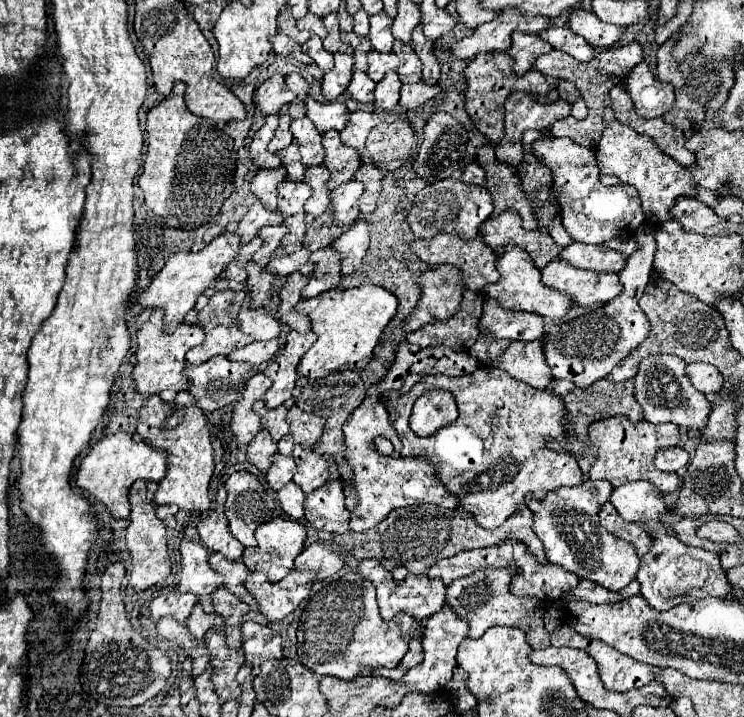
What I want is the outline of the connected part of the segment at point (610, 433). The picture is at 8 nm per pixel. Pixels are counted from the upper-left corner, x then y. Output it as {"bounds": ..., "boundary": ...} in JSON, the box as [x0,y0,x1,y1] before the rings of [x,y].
{"bounds":[589,416,681,494],"boundary":[[[613,416],[593,422],[589,426],[589,438],[597,448],[597,460],[589,470],[591,480],[605,478],[611,482],[611,486],[621,486],[631,480],[647,480],[655,484],[661,494],[671,494],[681,486],[681,478],[677,476],[677,472],[661,472],[653,464],[657,450],[677,446],[679,428],[675,424],[649,424],[645,420],[633,424],[623,416]]]}

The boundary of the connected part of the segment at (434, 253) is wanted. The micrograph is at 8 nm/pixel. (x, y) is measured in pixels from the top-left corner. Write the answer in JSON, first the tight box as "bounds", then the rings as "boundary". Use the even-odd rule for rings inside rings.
{"bounds":[411,234,499,292],"boundary":[[[437,234],[435,238],[429,238],[429,240],[415,240],[411,250],[415,250],[415,254],[427,264],[453,264],[453,266],[457,266],[463,272],[463,282],[467,282],[469,290],[479,292],[479,290],[483,290],[483,286],[499,282],[499,272],[495,268],[497,254],[493,252],[491,246],[487,246],[483,242],[481,234],[475,240],[461,240],[457,234]]]}

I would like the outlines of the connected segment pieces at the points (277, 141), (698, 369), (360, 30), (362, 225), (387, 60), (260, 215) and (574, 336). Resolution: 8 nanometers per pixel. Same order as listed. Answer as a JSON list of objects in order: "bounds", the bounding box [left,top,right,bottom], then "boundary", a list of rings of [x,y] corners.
[{"bounds":[269,106,293,152],"boundary":[[[283,106],[281,108],[281,114],[279,114],[279,128],[277,128],[277,132],[275,132],[275,136],[271,138],[271,142],[269,142],[269,150],[271,152],[279,152],[279,150],[283,150],[283,148],[287,148],[289,144],[291,144],[291,140],[293,140],[293,134],[291,134],[291,116],[289,116],[289,112],[287,112],[287,106]]]},{"bounds":[687,362,723,394],"boundary":[[[703,362],[687,364],[687,376],[689,376],[691,384],[697,390],[701,390],[703,394],[713,394],[723,384],[723,376],[713,364],[703,364]]]},{"bounds":[353,8,369,36],"boundary":[[[361,8],[361,10],[353,16],[353,20],[355,20],[353,32],[359,34],[359,36],[367,36],[367,34],[369,34],[369,16],[367,16],[367,12]]]},{"bounds":[331,220,369,274],"boundary":[[[357,220],[331,246],[341,252],[341,274],[353,274],[359,268],[369,246],[369,224],[365,220]]]},{"bounds":[367,50,399,82],"boundary":[[[371,50],[369,52],[369,70],[367,70],[367,76],[375,82],[379,82],[387,70],[397,70],[399,68],[399,56],[389,52],[389,54],[383,54],[383,52],[377,52],[377,50]]]},{"bounds":[237,200,283,244],"boundary":[[[257,200],[237,226],[237,232],[241,236],[241,244],[247,244],[251,238],[255,238],[263,226],[281,224],[281,222],[283,222],[283,214],[279,214],[279,210],[271,212]]]},{"bounds":[541,226,655,388],"boundary":[[[641,226],[635,232],[635,240],[639,242],[639,250],[629,256],[627,266],[619,272],[623,292],[603,308],[597,308],[595,312],[583,314],[567,322],[559,322],[547,334],[543,334],[541,338],[543,354],[547,366],[553,372],[553,378],[567,378],[573,380],[577,388],[587,388],[591,386],[591,382],[607,378],[611,370],[619,366],[619,362],[625,356],[629,356],[635,348],[639,348],[649,336],[649,318],[643,314],[637,302],[643,296],[645,286],[653,272],[653,254],[655,254],[653,230]]]}]

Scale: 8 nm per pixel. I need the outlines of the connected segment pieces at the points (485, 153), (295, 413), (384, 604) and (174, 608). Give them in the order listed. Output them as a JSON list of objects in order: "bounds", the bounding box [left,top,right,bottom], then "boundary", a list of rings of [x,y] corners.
[{"bounds":[477,146,535,230],"boundary":[[[481,146],[477,150],[477,162],[485,168],[487,172],[487,190],[493,194],[493,214],[499,216],[505,210],[513,210],[521,216],[523,226],[533,230],[535,228],[535,216],[531,216],[531,206],[519,190],[519,180],[515,178],[515,172],[509,166],[503,166],[495,158],[495,148],[493,146]]]},{"bounds":[279,406,327,456],"boundary":[[[297,406],[287,412],[287,420],[291,424],[291,432],[279,440],[279,454],[285,456],[291,456],[295,444],[303,444],[307,450],[313,450],[327,424],[327,418],[303,412]]]},{"bounds":[359,558,447,620],"boundary":[[[373,558],[359,562],[359,574],[363,574],[363,578],[369,578],[375,584],[375,588],[377,588],[377,604],[379,604],[381,616],[385,620],[391,620],[399,612],[407,612],[407,614],[411,614],[411,616],[415,616],[419,620],[425,620],[425,616],[435,614],[445,604],[447,588],[443,586],[443,582],[427,580],[423,574],[419,574],[419,576],[417,574],[407,574],[403,584],[395,584],[391,572],[385,570],[379,560],[373,560]]]},{"bounds":[149,590,197,622],"boundary":[[[171,590],[171,592],[161,592],[151,604],[149,604],[149,612],[151,612],[151,618],[157,622],[159,618],[163,618],[163,616],[167,616],[167,614],[171,614],[171,616],[175,616],[177,620],[181,620],[181,622],[185,622],[187,618],[189,618],[189,612],[191,612],[191,608],[197,604],[197,596],[195,594],[189,594],[189,592],[185,592],[185,594],[181,594],[181,592],[175,592],[175,590]]]}]

